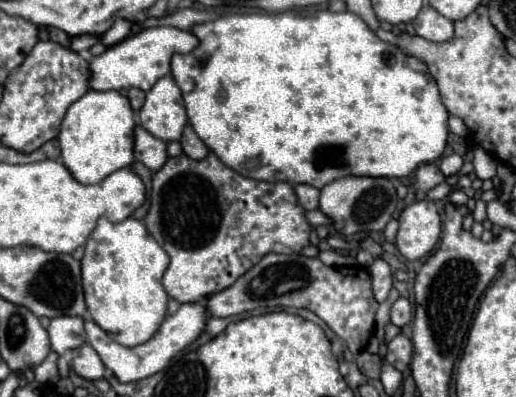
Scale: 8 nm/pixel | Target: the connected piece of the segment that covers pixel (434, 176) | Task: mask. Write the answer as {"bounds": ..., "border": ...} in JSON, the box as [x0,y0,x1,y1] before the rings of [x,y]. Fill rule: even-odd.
{"bounds":[416,164,444,192],"border":[[[422,164],[418,170],[416,170],[416,188],[422,190],[422,192],[428,192],[430,188],[438,186],[444,182],[444,174],[440,172],[438,164]]]}

